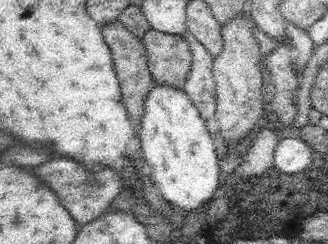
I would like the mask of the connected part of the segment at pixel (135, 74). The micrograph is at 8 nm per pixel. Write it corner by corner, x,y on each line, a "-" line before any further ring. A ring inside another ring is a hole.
120,19
110,21
106,23
106,25
103,25
102,34
112,53
116,76
120,81
122,101
127,108
129,120
133,123
137,131
141,118
143,118
146,97
154,86
154,79
148,68
146,47
143,45
141,39
133,35
133,33
120,22

